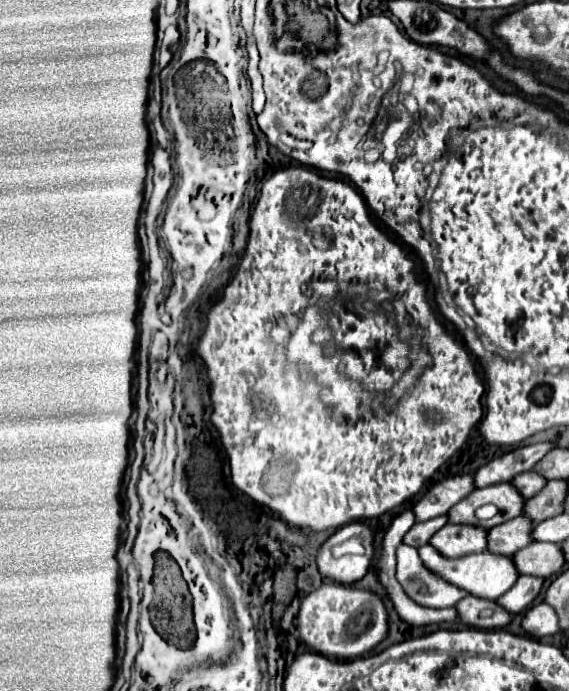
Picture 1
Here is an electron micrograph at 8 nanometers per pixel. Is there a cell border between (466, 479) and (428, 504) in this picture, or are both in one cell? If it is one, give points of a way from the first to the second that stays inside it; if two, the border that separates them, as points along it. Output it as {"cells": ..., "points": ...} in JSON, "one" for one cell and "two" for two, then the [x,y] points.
{"cells":"one","points":[[442,509],[428,505]]}

